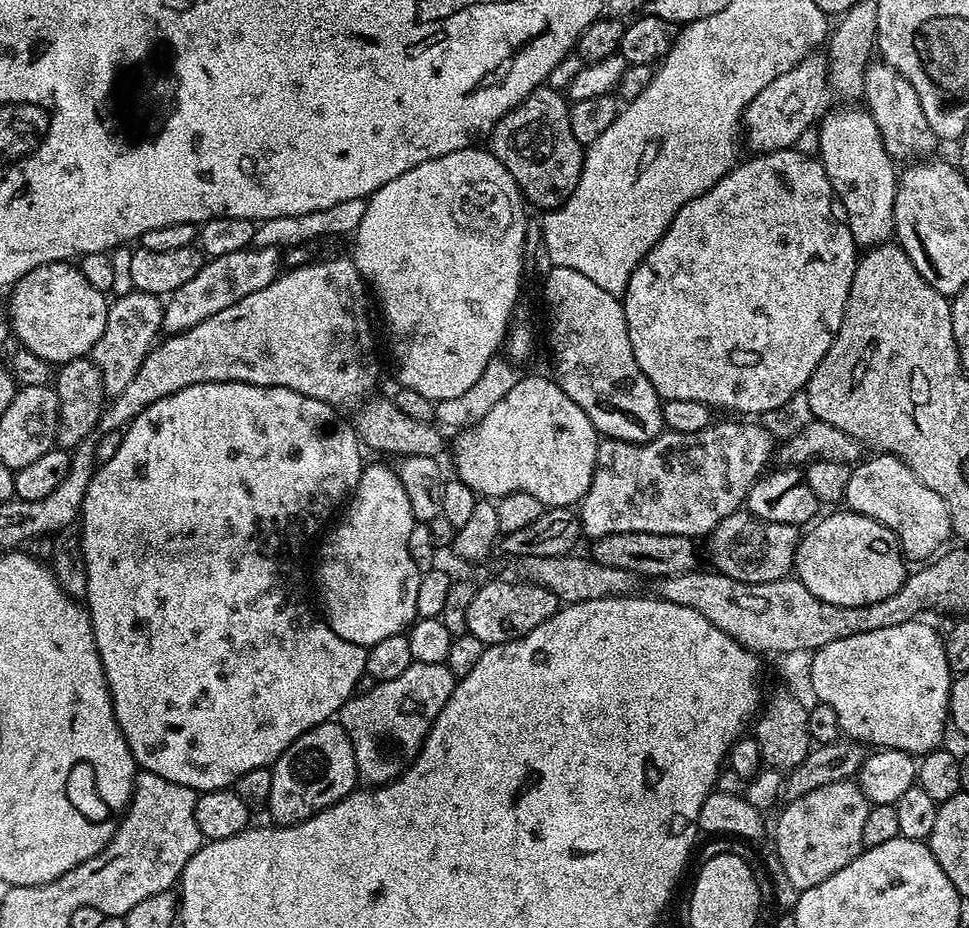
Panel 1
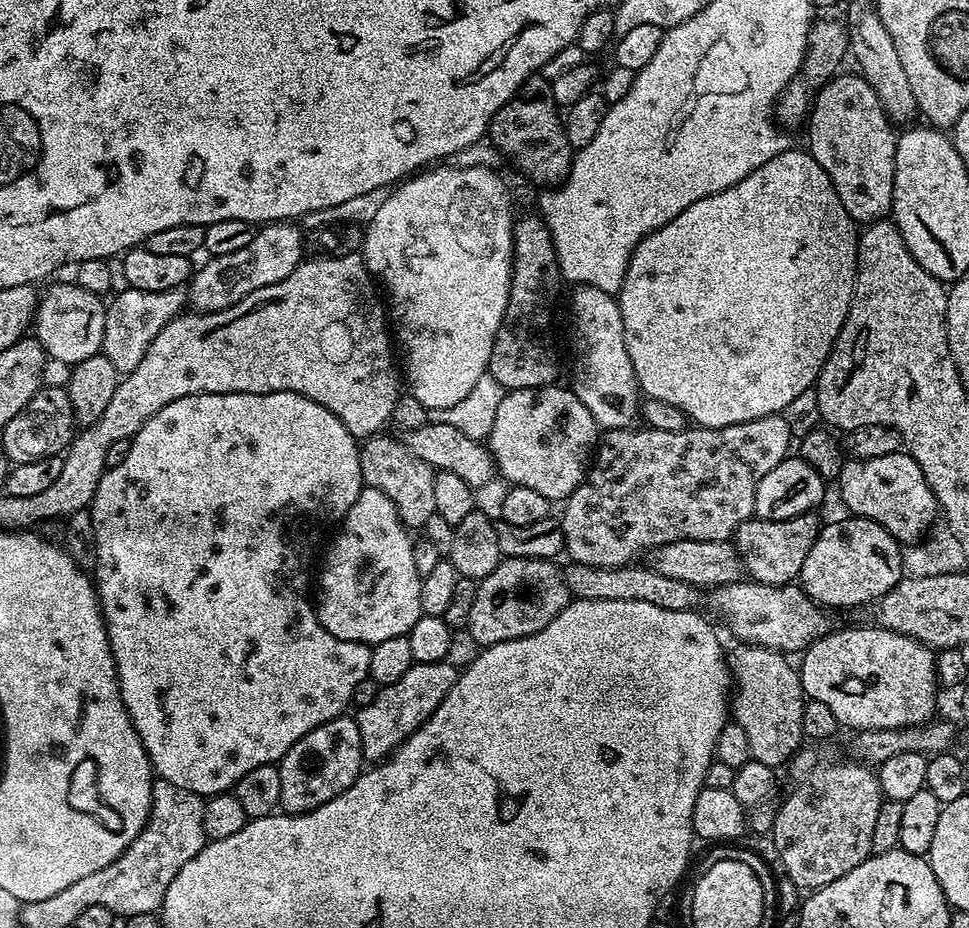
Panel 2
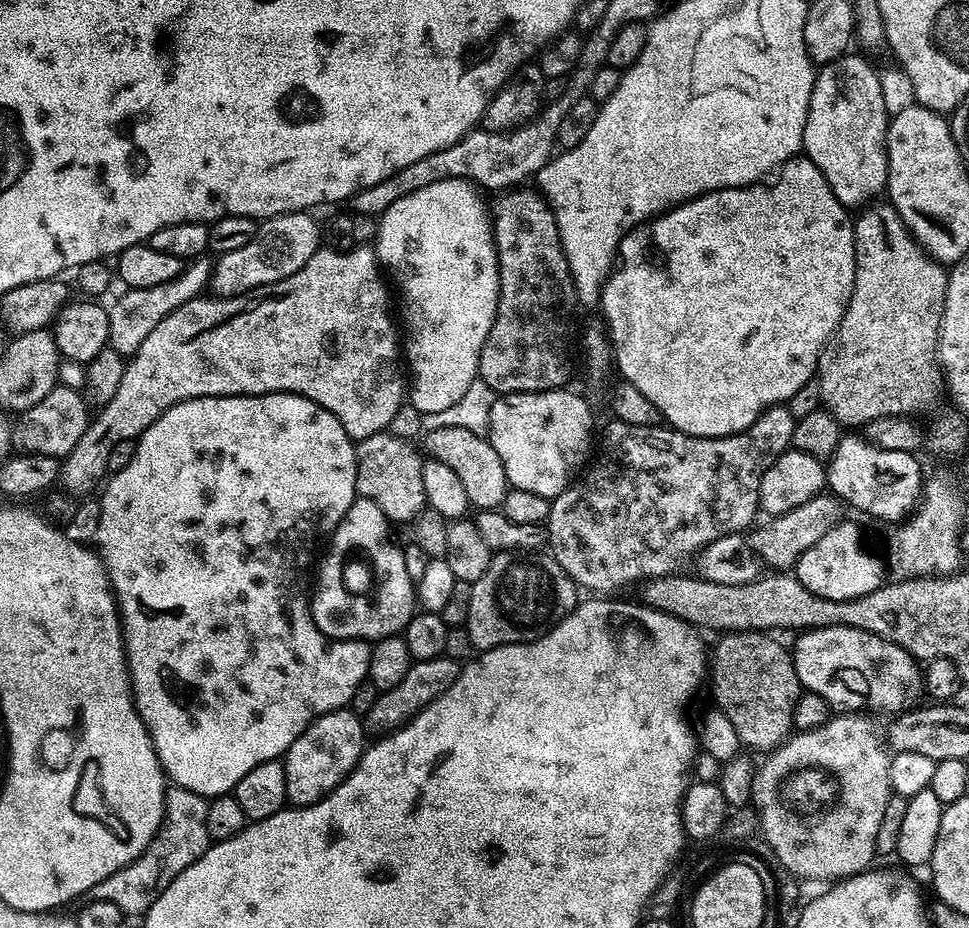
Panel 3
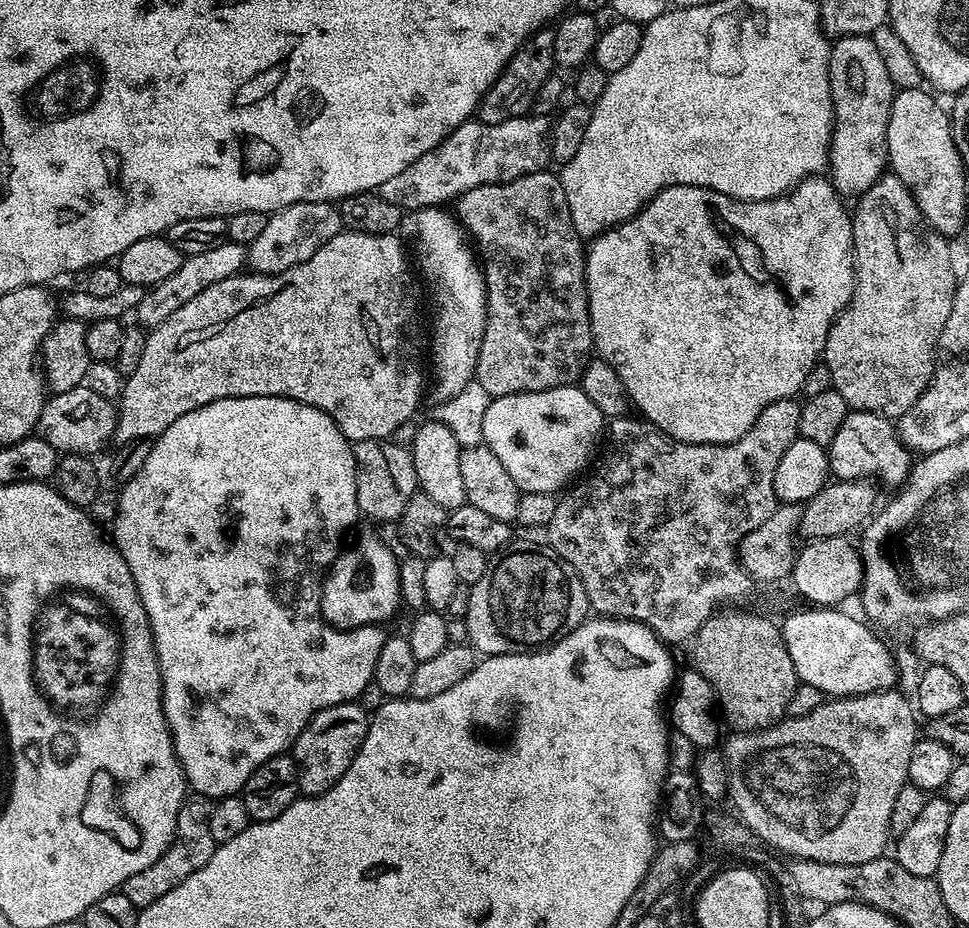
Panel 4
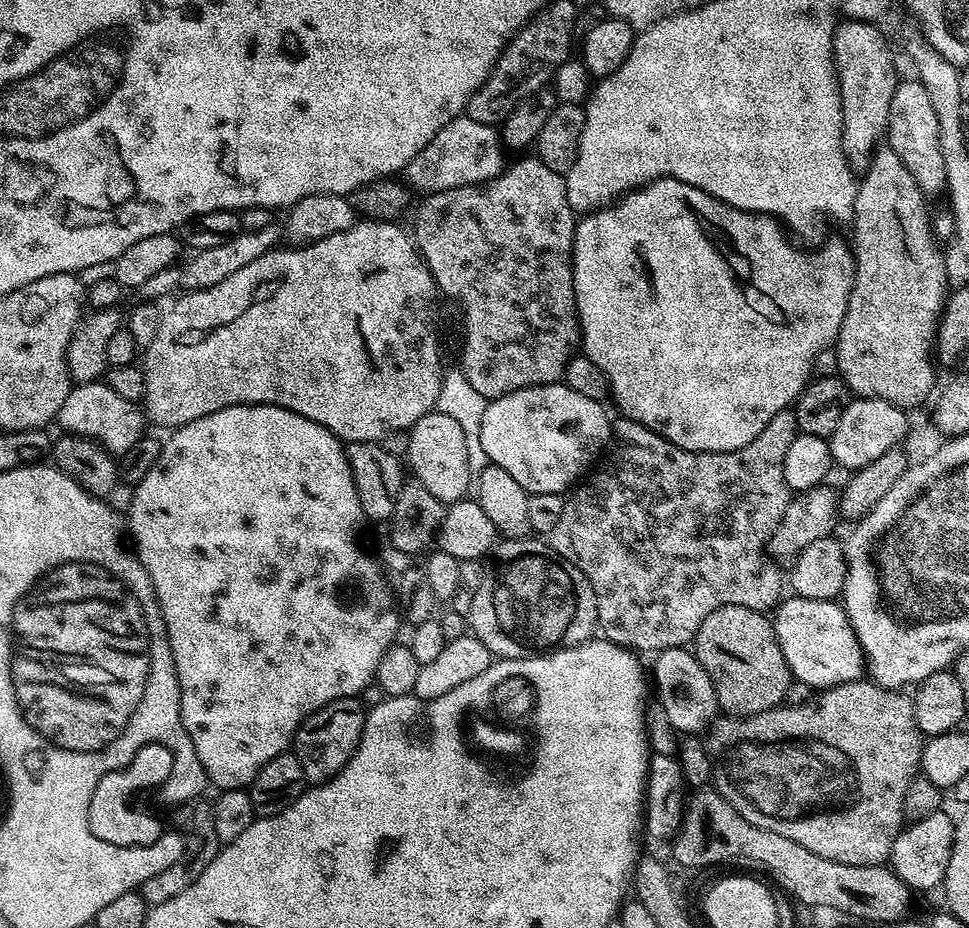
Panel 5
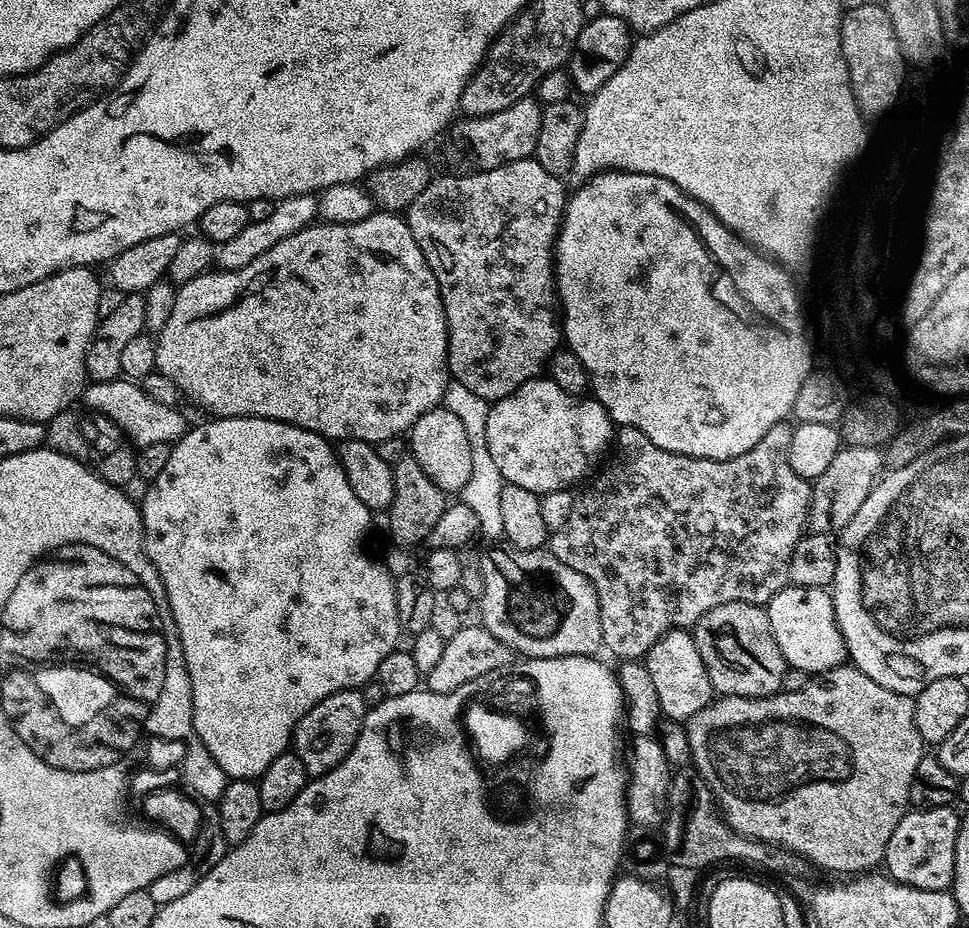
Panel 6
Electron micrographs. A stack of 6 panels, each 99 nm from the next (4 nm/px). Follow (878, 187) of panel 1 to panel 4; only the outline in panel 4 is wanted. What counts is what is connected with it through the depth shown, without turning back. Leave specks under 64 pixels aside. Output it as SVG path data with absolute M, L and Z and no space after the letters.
M842 36L831 45L832 141L827 175L841 197L860 197L888 168L886 126L894 95L892 72L872 36Z

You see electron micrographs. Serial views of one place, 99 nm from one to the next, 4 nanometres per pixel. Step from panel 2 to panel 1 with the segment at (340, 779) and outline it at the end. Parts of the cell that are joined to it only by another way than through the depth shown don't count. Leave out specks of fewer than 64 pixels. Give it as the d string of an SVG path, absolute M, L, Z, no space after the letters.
M339 722L319 724L302 734L276 759L271 769L266 812L280 826L300 824L319 812L333 808L338 801L351 796L358 784L354 746Z

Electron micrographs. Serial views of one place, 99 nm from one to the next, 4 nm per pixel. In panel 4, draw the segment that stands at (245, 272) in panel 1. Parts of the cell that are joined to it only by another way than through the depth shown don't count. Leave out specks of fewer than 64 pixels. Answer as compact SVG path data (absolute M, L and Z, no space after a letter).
M298 202L294 206L286 206L281 212L271 213L266 222L266 226L263 227L262 234L260 234L252 244L247 245L247 267L251 269L252 272L261 272L263 276L276 274L282 270L290 270L294 266L306 262L306 258L310 258L319 248L326 246L326 242L330 242L330 238L334 238L341 231L340 209L335 203Z

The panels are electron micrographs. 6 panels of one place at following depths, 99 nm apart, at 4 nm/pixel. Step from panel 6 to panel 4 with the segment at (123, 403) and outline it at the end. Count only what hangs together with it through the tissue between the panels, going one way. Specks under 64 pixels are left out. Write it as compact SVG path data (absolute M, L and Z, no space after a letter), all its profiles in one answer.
M81 386L74 390L66 390L49 395L44 402L44 409L36 423L35 435L42 437L50 446L54 446L57 453L75 454L78 456L88 456L92 452L100 452L116 435L116 414L118 408L111 400L107 400L94 390Z

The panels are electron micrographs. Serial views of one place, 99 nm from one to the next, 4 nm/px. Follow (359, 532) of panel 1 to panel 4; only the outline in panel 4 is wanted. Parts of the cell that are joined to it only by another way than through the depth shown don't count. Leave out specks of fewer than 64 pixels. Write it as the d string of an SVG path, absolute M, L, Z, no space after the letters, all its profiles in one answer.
M364 532L356 540L352 549L341 551L332 567L328 569L320 593L320 614L327 624L335 628L361 628L367 624L383 625L401 607L400 587L398 586L398 556L395 556L372 532Z

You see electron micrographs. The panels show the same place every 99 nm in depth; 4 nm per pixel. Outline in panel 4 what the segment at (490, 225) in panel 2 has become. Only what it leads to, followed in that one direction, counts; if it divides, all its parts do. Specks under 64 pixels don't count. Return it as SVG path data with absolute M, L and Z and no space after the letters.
M443 207L421 208L415 213L416 216L412 220L412 232L416 235L416 260L420 263L420 268L424 271L426 279L432 283L432 300L436 303L436 317L432 320L432 368L430 364L430 372L436 375L436 397L437 401L448 400L454 394L458 394L458 390L462 390L462 386L466 386L475 377L476 363L478 362L478 354L482 350L482 338L484 337L484 327L488 321L488 291L484 286L484 274L481 265L478 263L477 253L474 251L473 245L470 243L469 237L466 235L461 223L451 211L445 210Z

